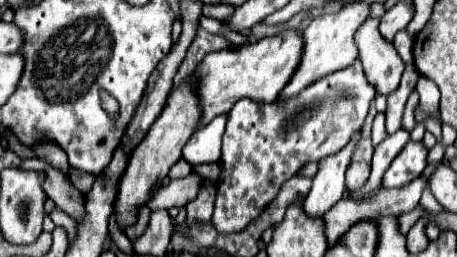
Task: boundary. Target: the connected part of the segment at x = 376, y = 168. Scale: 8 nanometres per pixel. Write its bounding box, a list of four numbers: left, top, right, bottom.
[349,128,410,199]

